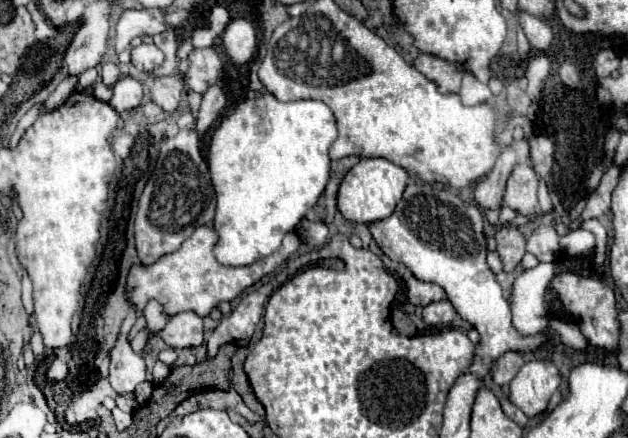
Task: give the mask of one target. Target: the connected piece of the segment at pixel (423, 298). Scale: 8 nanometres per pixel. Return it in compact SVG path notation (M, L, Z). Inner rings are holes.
M410 277L406 281L406 285L408 285L408 299L410 299L412 305L424 307L424 305L428 305L432 301L446 299L444 289L440 285L436 285L436 283L426 283L426 281L420 281L416 277Z

